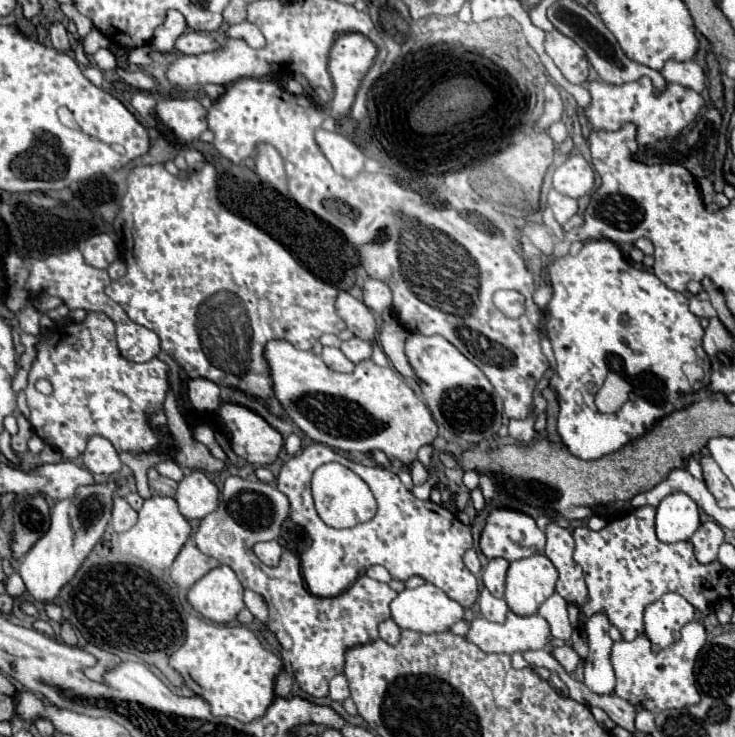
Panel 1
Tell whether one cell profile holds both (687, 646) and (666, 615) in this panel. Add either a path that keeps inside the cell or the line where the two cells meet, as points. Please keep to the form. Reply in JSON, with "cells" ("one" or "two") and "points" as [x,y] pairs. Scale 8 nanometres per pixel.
{"cells":"two","points":[[644,634],[650,640],[653,652],[664,651],[664,649],[671,647],[676,641],[679,641],[682,629],[695,619]]}

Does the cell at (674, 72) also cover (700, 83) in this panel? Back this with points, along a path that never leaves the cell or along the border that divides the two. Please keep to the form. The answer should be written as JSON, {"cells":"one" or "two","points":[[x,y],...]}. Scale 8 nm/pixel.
{"cells":"one","points":[[687,80]]}

